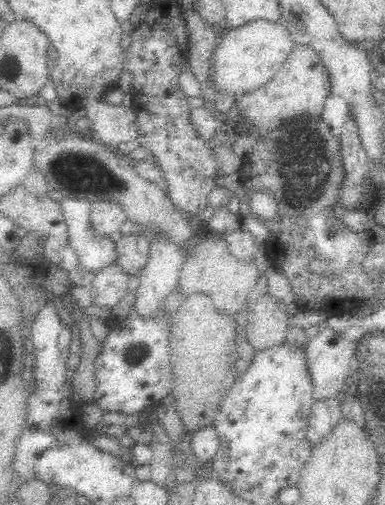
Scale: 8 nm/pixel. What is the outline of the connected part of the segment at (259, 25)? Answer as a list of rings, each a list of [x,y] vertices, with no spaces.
[[[253,18],[239,26],[222,27],[214,52],[214,81],[218,92],[235,97],[245,90],[255,90],[271,80],[294,49],[295,40],[282,19]]]

